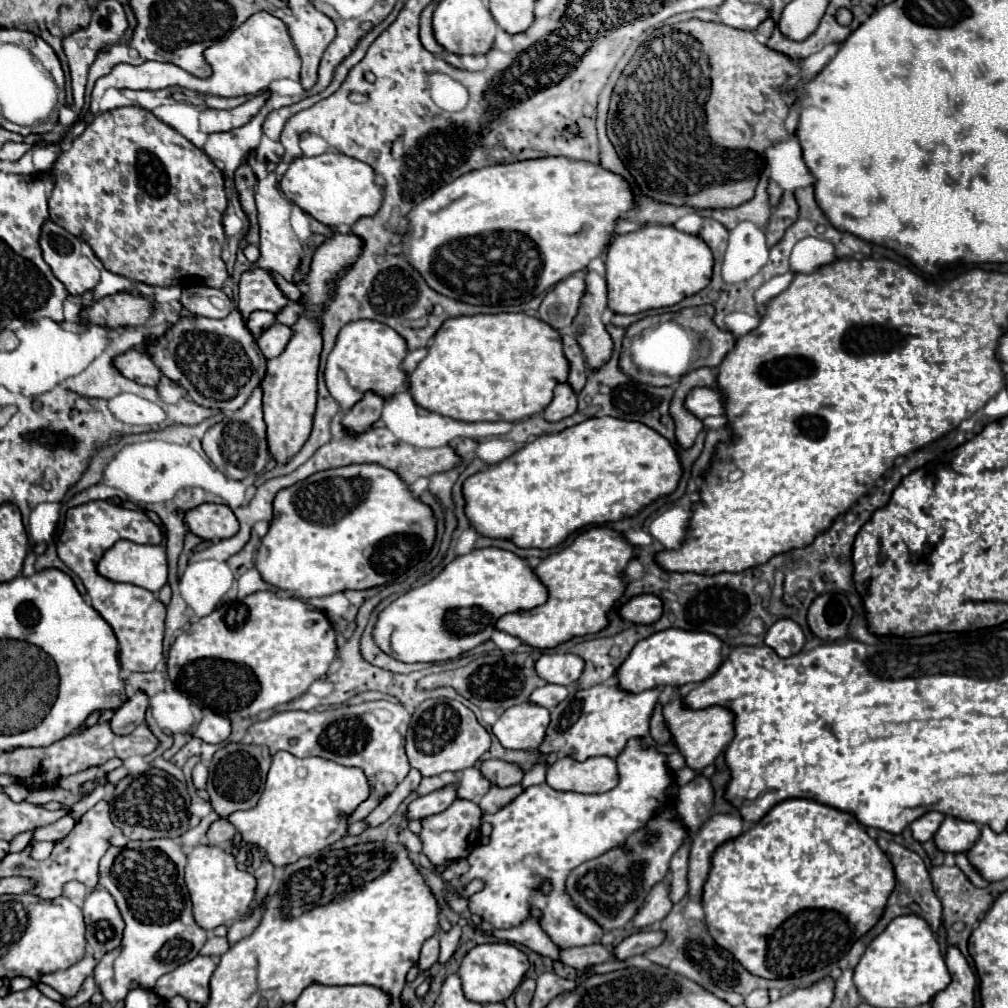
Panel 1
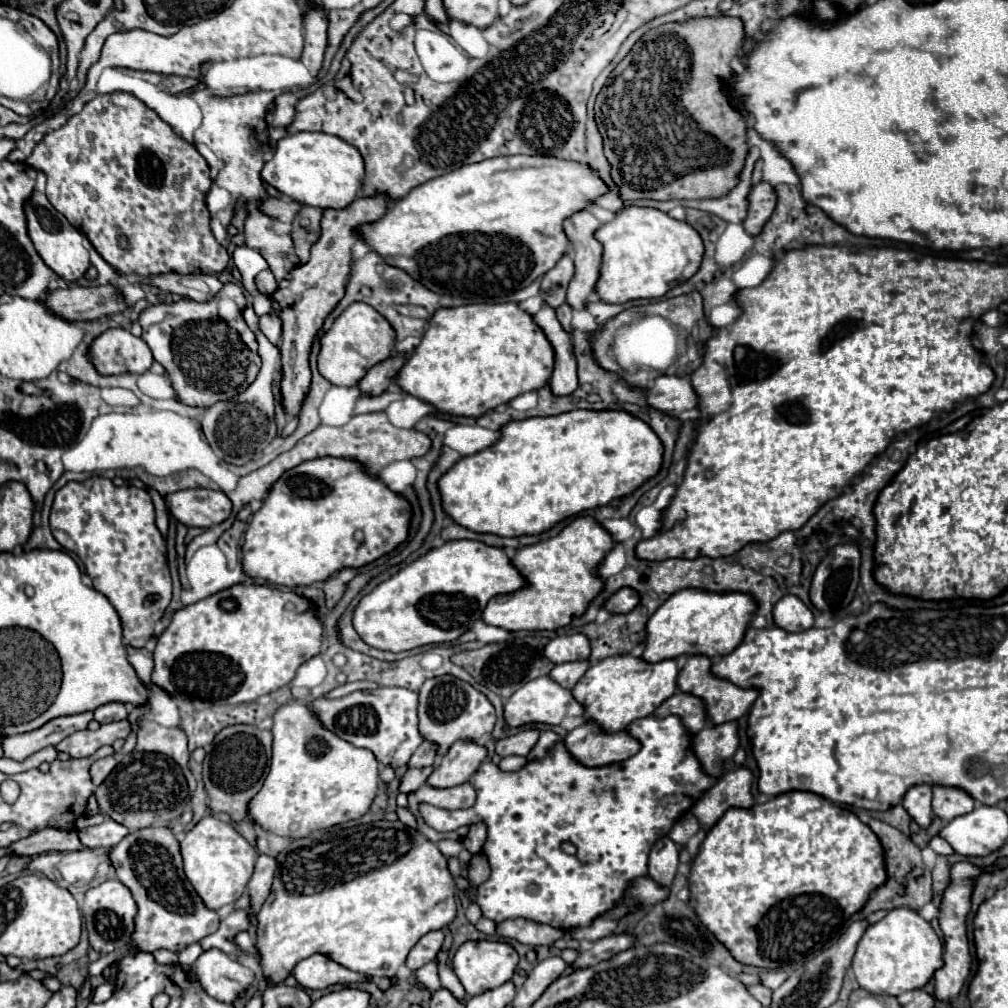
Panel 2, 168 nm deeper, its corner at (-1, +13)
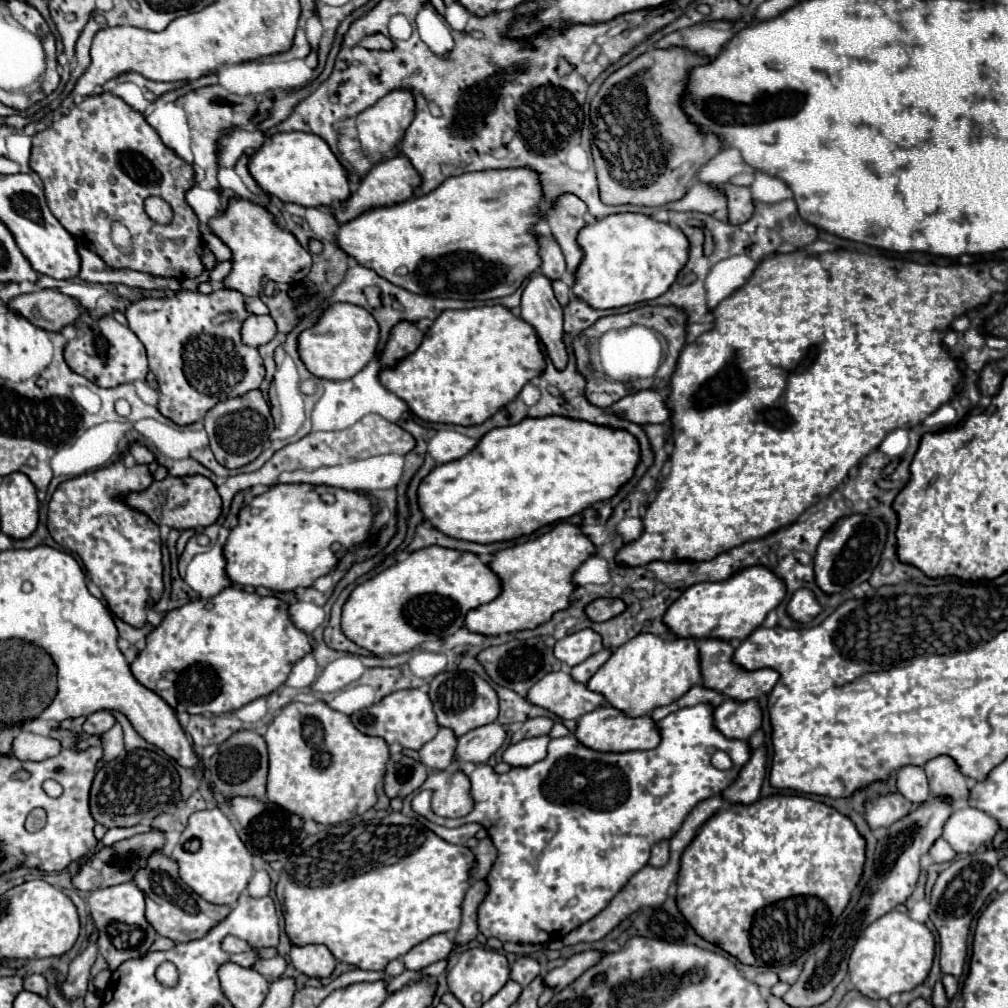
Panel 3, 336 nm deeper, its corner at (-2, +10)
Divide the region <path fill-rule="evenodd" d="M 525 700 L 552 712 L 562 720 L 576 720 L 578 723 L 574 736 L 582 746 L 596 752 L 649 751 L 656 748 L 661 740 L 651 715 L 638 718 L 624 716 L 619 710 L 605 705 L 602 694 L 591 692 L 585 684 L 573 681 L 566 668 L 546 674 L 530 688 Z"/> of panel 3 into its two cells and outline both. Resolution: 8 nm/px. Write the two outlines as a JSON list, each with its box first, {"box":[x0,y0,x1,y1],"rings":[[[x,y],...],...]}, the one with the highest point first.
[{"box":[525,668,605,721],"rings":[[[566,668],[546,674],[530,688],[525,700],[562,720],[576,721],[605,705],[602,694],[591,692],[585,684],[573,681]]]},{"box":[574,705,660,753],"rings":[[[602,705],[593,712],[584,714],[577,720],[574,736],[582,746],[596,752],[623,753],[630,751],[649,751],[656,748],[660,742],[660,735],[655,728],[655,721],[649,716],[628,718],[612,706]]]}]

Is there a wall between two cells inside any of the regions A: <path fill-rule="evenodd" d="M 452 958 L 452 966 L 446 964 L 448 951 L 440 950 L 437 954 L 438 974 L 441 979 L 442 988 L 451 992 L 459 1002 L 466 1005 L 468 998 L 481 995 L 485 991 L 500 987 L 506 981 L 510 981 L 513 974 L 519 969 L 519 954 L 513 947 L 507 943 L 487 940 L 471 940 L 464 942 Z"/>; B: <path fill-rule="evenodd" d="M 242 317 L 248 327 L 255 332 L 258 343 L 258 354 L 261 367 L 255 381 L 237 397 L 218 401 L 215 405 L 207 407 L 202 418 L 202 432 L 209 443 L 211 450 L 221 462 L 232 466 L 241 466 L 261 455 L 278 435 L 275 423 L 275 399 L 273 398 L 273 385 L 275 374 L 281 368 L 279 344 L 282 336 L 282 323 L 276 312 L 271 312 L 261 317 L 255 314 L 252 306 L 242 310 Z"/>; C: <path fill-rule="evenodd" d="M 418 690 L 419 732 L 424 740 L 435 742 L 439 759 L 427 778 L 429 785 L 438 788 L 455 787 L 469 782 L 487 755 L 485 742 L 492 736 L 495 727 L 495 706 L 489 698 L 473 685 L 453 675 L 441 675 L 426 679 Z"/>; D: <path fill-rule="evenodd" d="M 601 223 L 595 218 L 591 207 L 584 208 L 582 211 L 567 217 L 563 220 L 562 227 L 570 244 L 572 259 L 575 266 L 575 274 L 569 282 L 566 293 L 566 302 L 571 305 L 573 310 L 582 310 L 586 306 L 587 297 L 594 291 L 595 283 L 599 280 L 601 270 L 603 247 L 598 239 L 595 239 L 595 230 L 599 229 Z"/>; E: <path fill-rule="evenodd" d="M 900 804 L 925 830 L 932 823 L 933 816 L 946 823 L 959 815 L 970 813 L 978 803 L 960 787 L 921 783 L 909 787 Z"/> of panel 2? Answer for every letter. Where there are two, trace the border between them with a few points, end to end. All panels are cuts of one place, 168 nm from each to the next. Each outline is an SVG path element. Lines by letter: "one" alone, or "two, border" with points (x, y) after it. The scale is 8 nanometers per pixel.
A: two, border (451, 967), (459, 982), (468, 997)
B: two, border (259, 317), (257, 322), (258, 328), (273, 343), (278, 345)
C: two, border (484, 743), (461, 738), (445, 754), (439, 757)
D: one
E: two, border (932, 786), (931, 807), (934, 815)

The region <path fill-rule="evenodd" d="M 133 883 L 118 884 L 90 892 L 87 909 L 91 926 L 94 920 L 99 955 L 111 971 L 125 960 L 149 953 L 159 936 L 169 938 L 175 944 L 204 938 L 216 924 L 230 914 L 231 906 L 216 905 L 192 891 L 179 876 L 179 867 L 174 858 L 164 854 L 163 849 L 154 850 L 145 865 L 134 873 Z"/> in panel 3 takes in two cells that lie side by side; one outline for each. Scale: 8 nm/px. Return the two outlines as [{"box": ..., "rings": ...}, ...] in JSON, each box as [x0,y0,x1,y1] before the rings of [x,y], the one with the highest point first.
[{"box":[133,849,231,944],"rings":[[[163,849],[154,850],[145,859],[145,865],[134,873],[133,883],[144,893],[145,918],[157,937],[164,936],[175,944],[204,938],[231,911],[231,906],[210,904],[192,891],[180,878],[176,860],[164,854]]]},{"box":[87,881,157,971],"rings":[[[132,881],[90,892],[87,909],[91,926],[93,920],[96,926],[93,933],[97,935],[96,945],[100,958],[108,964],[111,971],[116,970],[125,960],[148,954],[151,945],[157,939],[155,930],[145,918],[144,893],[136,884],[132,884]]]}]

